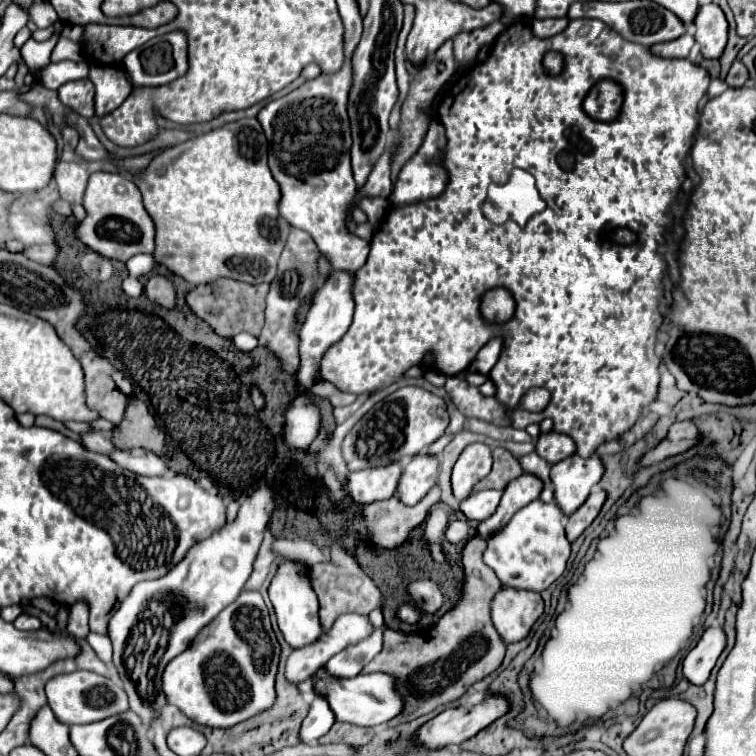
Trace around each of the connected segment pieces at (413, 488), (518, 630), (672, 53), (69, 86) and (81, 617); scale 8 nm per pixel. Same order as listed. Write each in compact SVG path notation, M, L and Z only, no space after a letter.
M428 451L418 453L406 467L398 483L396 495L402 503L416 505L436 483L440 477L440 461L436 455Z
M504 587L492 601L492 623L504 643L516 643L528 635L542 611L540 593Z
M686 33L680 39L674 39L672 43L658 43L656 47L650 47L650 53L660 57L688 57L692 45L694 45L694 37Z
M82 79L82 81L72 81L66 83L58 89L58 97L60 101L74 109L78 115L86 117L86 119L94 119L96 117L96 109L94 109L94 85L90 79Z
M76 603L74 607L70 607L66 631L70 635L76 635L78 639L84 639L88 635L88 607L84 603Z

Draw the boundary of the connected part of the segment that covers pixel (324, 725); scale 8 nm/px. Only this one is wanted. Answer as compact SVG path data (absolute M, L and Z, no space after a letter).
M316 695L310 711L308 711L308 717L304 719L302 723L302 729L300 729L300 739L304 743L314 743L318 737L326 735L330 731L330 727L334 725L334 715L328 707L328 701L324 701L322 697Z

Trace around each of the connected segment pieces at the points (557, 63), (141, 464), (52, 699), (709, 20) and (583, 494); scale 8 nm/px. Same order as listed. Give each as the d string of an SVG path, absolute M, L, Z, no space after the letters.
M548 51L548 53L544 55L544 69L546 69L546 73L550 73L550 75L562 73L562 71L564 71L564 55L558 53L558 51Z
M132 449L132 451L114 451L110 455L122 469L128 469L136 475L148 475L148 477L160 477L168 475L168 465L162 457L144 451L144 449Z
M74 671L68 675L52 677L46 683L46 697L48 697L48 705L54 711L56 719L68 725L100 721L100 719L106 719L110 715L116 715L128 709L126 691L120 685L116 685L112 679L96 675L92 671Z
M716 3L702 5L694 19L694 27L694 37L702 47L702 55L706 59L718 59L728 39L728 21L724 17L724 11Z
M572 455L552 465L550 479L554 483L554 501L566 517L570 517L588 499L602 473L604 467L598 455L592 455L590 459Z

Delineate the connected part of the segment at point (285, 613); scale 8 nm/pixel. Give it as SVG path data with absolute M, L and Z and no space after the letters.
M284 561L278 565L278 573L274 575L274 579L270 583L270 601L276 611L280 633L284 635L284 641L292 649L310 645L320 635L324 635L324 629L318 619L318 597L308 583L308 569L302 563Z

